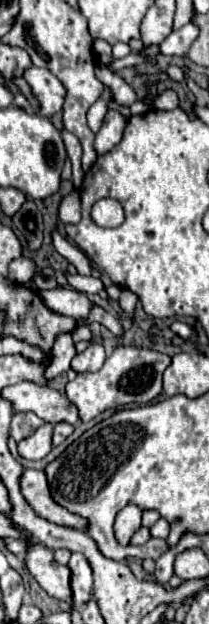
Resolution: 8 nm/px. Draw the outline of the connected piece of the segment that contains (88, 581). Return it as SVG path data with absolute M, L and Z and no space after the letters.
M72 553L68 567L72 571L74 607L80 607L80 605L84 605L90 599L90 591L92 591L92 569L90 569L90 563L86 561L86 557L82 553Z

